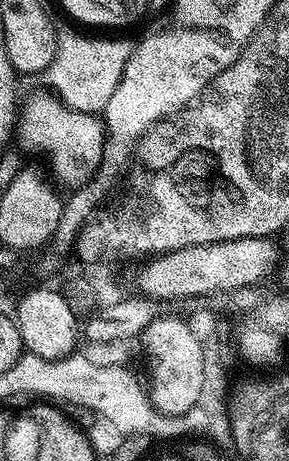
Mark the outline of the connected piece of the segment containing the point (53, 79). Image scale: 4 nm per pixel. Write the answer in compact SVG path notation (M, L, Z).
M75 32L58 33L59 45L45 79L52 93L66 108L77 112L102 113L103 108L113 98L121 74L125 74L125 62L131 57L132 41L98 40L95 36L78 36Z

